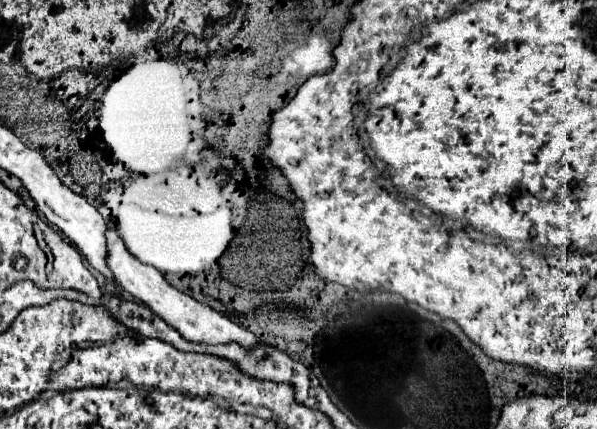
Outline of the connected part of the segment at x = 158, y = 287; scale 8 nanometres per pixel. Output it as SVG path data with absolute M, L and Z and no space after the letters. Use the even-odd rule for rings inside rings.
M106 227L106 263L108 269L112 271L114 279L118 285L122 285L128 293L132 293L136 299L140 299L144 305L148 305L152 311L156 311L156 315L160 315L168 325L172 325L180 335L184 335L184 339L188 341L196 341L196 343L226 343L226 341L236 341L244 347L254 347L254 343L258 343L256 335L252 335L250 331L238 327L236 323L232 323L228 317L224 317L222 313L214 311L212 307L196 301L194 297L174 289L158 269L140 263L126 247L124 241L120 239L120 235L116 233L114 227Z

